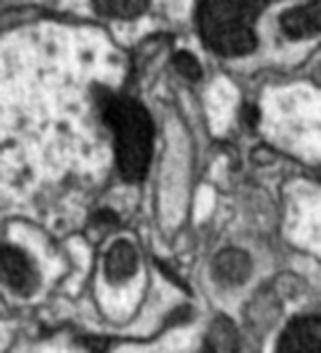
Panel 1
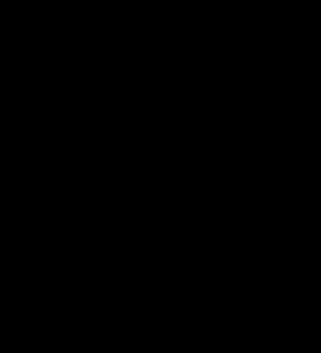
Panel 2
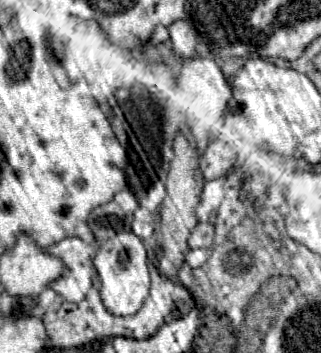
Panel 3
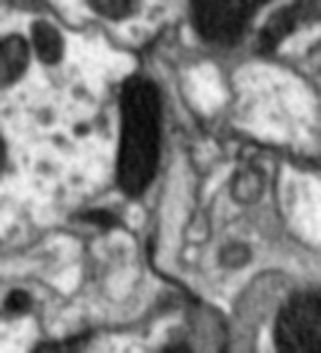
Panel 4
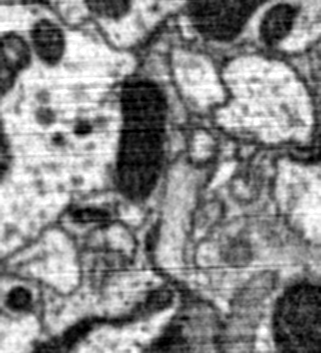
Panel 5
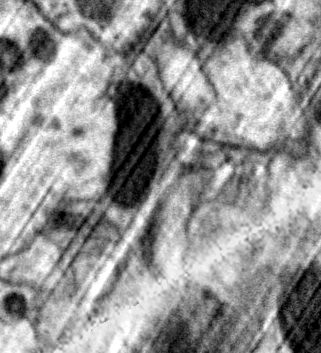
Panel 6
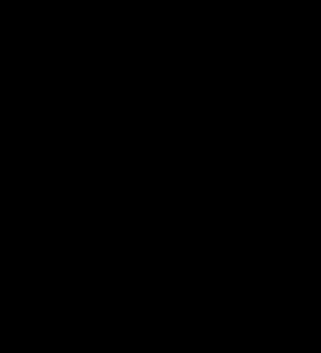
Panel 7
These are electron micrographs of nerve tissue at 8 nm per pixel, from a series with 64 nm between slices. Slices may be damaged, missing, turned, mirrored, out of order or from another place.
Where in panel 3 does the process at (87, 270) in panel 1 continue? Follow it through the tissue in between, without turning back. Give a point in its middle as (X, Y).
(79, 272)

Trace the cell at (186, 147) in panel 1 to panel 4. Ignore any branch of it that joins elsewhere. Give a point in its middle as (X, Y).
(178, 202)

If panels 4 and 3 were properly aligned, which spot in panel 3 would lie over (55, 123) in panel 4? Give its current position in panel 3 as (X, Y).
(61, 127)

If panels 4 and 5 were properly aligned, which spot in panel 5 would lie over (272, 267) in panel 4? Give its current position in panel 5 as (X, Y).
(272, 267)

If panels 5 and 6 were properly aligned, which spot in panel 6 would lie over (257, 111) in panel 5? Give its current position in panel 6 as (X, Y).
(250, 117)

